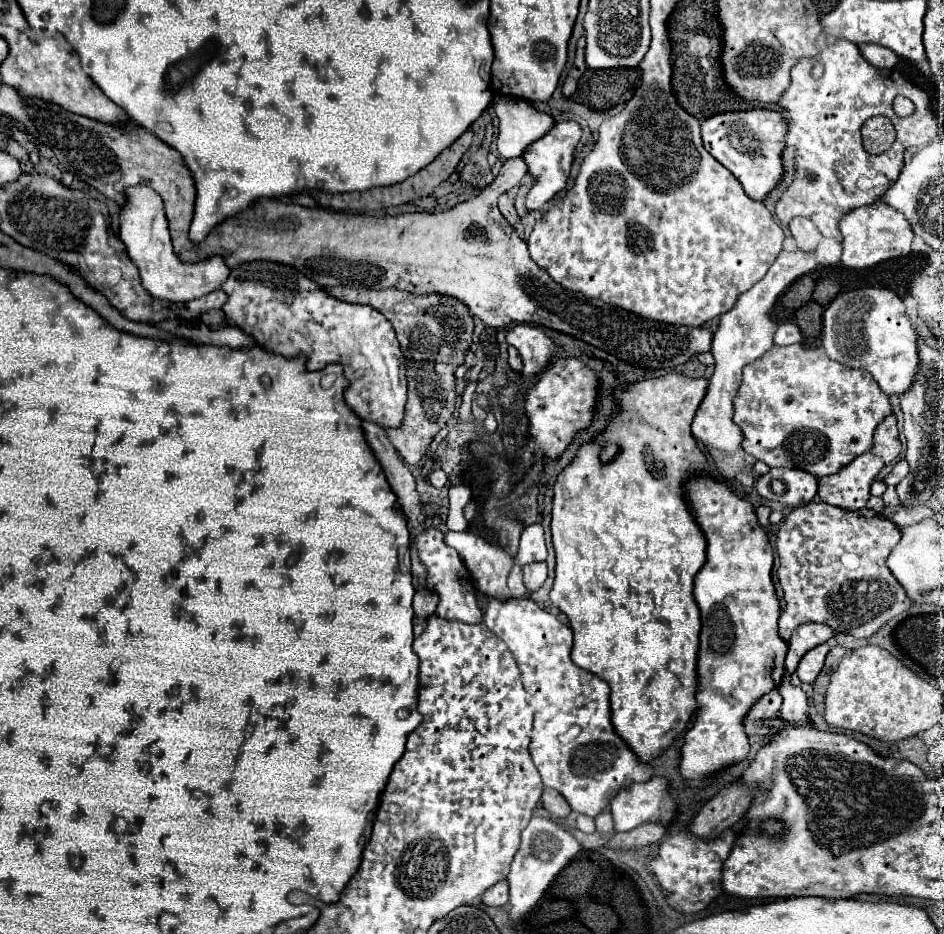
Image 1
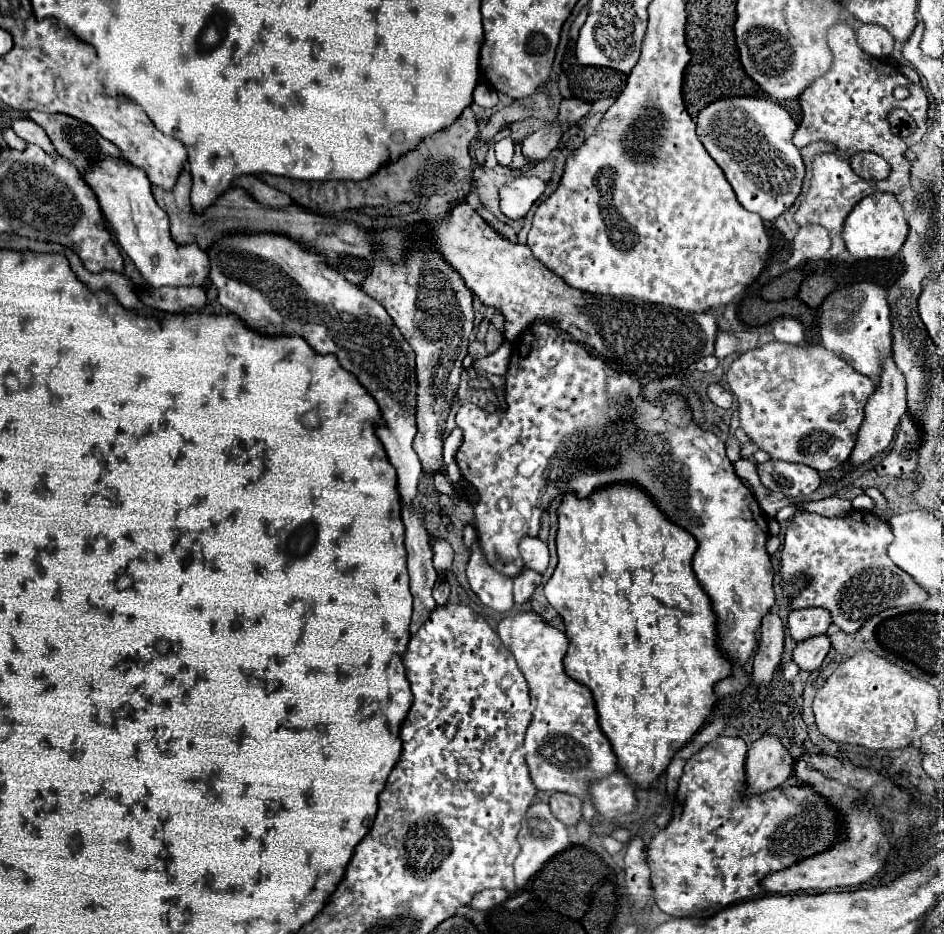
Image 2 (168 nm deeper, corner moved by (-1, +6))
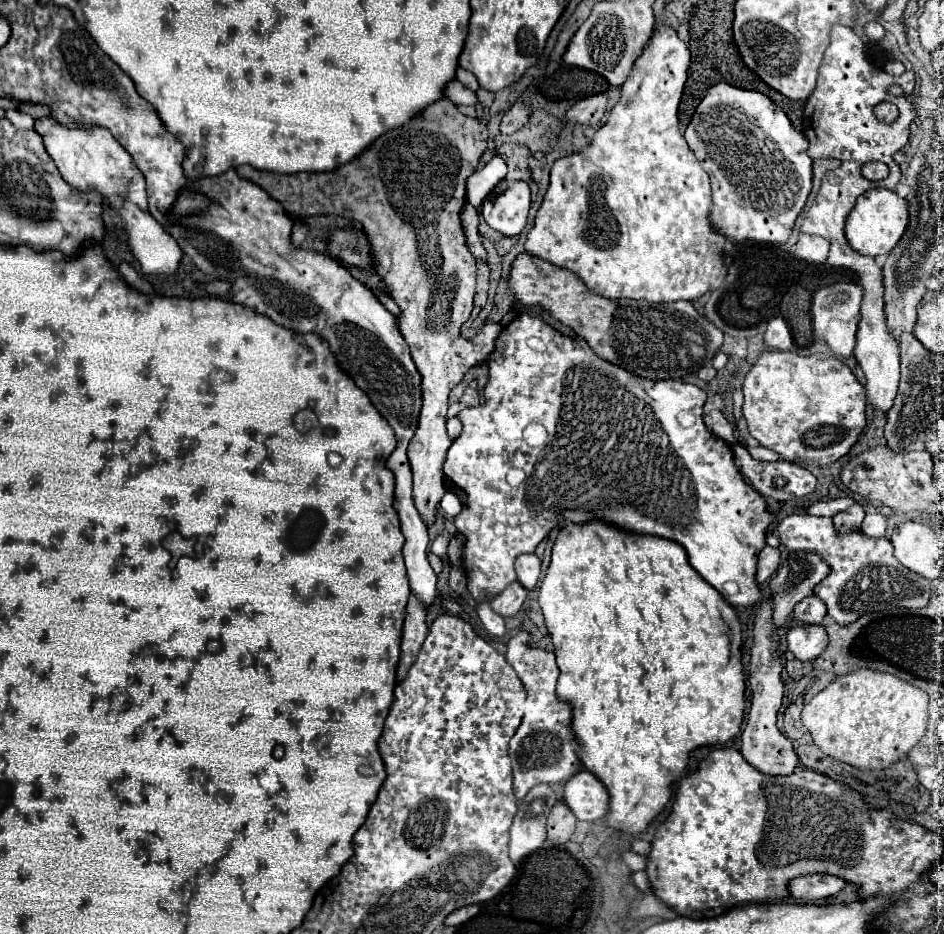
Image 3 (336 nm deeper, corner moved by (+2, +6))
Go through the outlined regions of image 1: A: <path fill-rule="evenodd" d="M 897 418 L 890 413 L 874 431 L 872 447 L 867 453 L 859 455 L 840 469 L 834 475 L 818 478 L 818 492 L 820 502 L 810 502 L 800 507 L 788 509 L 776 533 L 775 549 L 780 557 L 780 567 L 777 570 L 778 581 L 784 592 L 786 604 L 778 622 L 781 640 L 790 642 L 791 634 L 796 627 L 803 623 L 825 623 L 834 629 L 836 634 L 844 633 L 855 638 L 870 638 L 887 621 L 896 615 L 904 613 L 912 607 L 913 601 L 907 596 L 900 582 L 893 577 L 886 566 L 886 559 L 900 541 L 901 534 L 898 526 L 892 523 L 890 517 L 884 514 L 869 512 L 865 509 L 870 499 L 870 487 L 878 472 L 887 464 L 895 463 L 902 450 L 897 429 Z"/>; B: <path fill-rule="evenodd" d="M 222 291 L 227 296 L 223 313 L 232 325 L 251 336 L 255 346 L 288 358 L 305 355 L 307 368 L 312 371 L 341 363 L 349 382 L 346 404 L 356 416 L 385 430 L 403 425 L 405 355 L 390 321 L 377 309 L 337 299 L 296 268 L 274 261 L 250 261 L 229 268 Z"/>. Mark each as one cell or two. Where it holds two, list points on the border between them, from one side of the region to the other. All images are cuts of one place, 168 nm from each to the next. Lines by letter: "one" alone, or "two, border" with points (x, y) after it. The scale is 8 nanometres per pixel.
A: two, border (822, 501), (850, 510), (864, 508)
B: one

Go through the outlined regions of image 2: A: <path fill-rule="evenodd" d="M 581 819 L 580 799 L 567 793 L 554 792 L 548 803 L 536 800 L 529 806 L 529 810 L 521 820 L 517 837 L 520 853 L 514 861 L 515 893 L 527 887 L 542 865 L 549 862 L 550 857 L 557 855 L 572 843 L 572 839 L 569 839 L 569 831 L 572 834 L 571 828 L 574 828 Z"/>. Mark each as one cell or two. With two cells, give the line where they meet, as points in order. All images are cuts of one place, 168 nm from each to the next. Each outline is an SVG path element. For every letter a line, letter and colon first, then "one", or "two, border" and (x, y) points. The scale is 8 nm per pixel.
A: two, border (548, 803), (549, 809), (566, 825), (571, 827)

